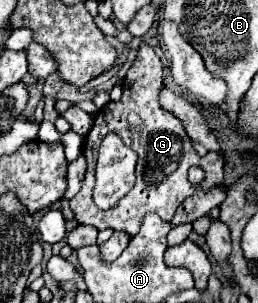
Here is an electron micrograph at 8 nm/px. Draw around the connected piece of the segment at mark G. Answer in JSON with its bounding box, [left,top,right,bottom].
[70,42,224,236]

